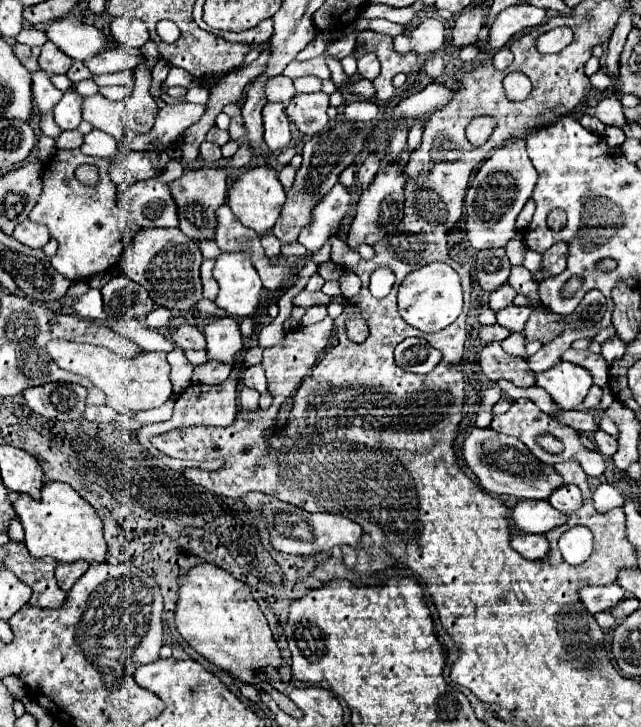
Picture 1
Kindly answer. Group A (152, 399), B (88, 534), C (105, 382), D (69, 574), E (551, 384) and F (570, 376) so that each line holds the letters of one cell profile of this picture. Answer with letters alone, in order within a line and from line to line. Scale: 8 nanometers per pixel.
A C
B
D
E F

